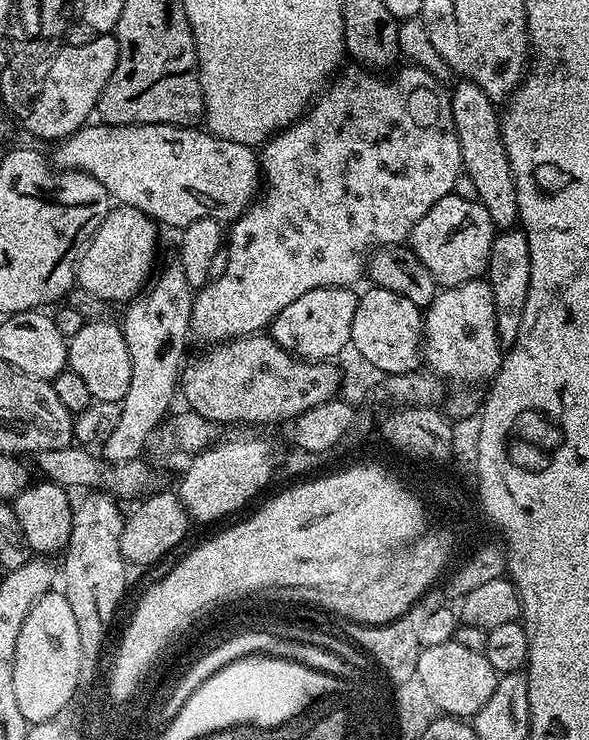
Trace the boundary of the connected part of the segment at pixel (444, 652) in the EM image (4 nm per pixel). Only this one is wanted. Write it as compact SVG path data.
M453 638L438 646L421 647L415 677L422 680L429 698L441 713L457 718L472 718L478 710L482 710L482 706L486 706L486 702L490 702L498 674L483 652L466 650L466 646L458 646Z

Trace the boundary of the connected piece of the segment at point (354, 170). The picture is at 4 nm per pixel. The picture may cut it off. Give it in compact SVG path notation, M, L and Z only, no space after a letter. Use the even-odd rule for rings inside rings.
M419 66L407 67L402 69L401 72L393 71L391 73L393 76L389 80L384 77L387 75L377 74L372 70L341 71L311 101L307 111L300 115L293 124L289 124L288 127L269 136L264 141L258 152L263 191L257 195L256 199L249 204L248 209L237 220L231 221L230 227L227 229L226 259L223 261L223 264L225 263L224 273L221 276L219 273L195 293L191 323L191 335L195 339L197 336L200 340L208 340L204 342L223 342L239 336L260 334L271 325L275 316L282 314L282 310L286 310L286 306L290 306L290 302L302 298L302 294L326 286L338 286L339 288L356 286L360 276L362 280L365 275L366 265L371 253L378 248L403 245L411 237L412 227L419 222L422 214L426 214L426 210L430 210L430 206L434 206L434 202L453 195L455 183L462 174L462 165L458 134L452 113L452 97L445 81L439 80L428 69Z

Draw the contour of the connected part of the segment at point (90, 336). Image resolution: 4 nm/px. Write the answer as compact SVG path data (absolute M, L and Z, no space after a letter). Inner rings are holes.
M92 318L68 340L68 368L90 389L93 401L121 402L129 389L131 356L126 346L124 329L108 318Z

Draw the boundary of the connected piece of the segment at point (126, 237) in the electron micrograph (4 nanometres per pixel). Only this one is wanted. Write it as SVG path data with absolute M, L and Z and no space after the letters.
M113 207L81 251L76 269L79 287L98 298L113 302L128 302L137 297L145 290L153 275L152 267L156 264L156 231L156 221L142 210Z

